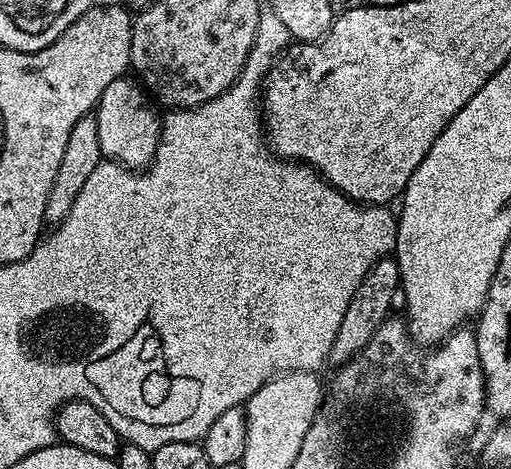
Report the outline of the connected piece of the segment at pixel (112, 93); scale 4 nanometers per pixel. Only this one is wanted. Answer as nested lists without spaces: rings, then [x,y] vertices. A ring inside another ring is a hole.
[[[124,75],[107,85],[95,108],[94,119],[102,156],[132,170],[140,170],[153,162],[161,136],[161,117],[144,86],[129,78]]]

